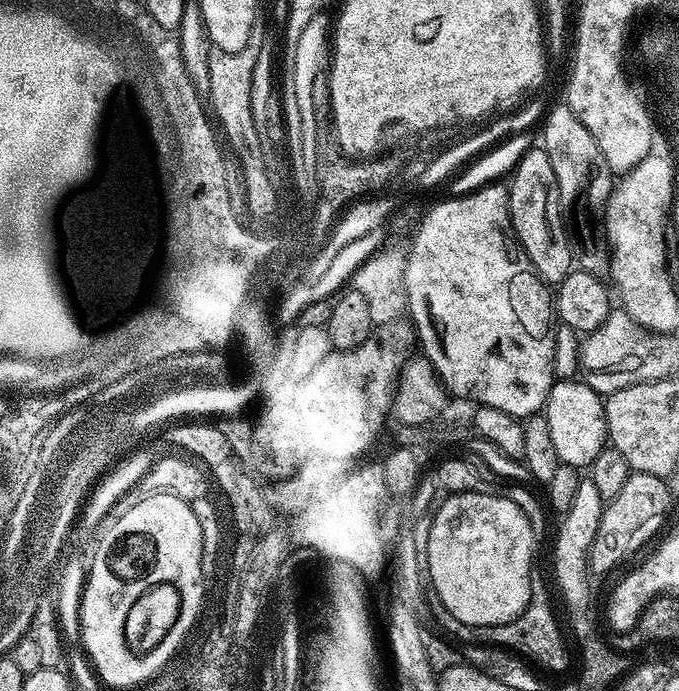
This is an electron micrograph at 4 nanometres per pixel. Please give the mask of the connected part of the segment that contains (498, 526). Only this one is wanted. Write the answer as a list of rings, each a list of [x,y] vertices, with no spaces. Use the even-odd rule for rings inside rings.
[[[488,490],[477,492],[462,492],[456,495],[449,495],[448,501],[441,506],[432,516],[433,525],[430,526],[429,536],[429,570],[432,579],[431,591],[440,599],[441,605],[446,606],[446,610],[458,619],[459,622],[468,624],[469,629],[481,628],[482,626],[498,626],[518,618],[526,610],[526,606],[532,597],[532,582],[534,573],[532,573],[532,545],[534,539],[531,534],[530,522],[526,514],[520,509],[512,498],[507,496],[491,496]]]

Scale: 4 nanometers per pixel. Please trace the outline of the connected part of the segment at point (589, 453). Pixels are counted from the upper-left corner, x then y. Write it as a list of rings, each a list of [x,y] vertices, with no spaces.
[[[560,378],[553,383],[546,415],[550,422],[550,438],[554,441],[554,450],[558,450],[561,464],[569,464],[577,470],[587,469],[609,443],[604,402],[605,397],[595,392],[583,379]]]

